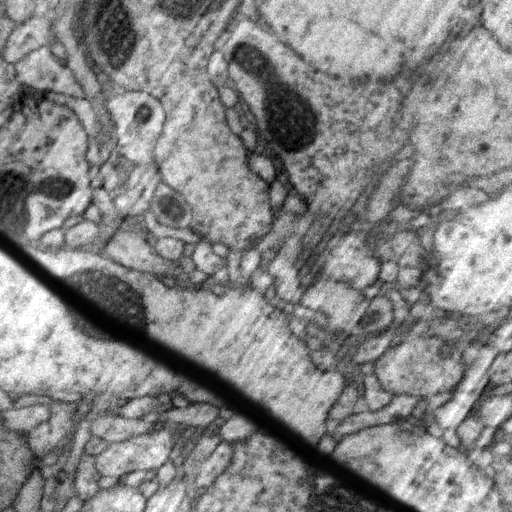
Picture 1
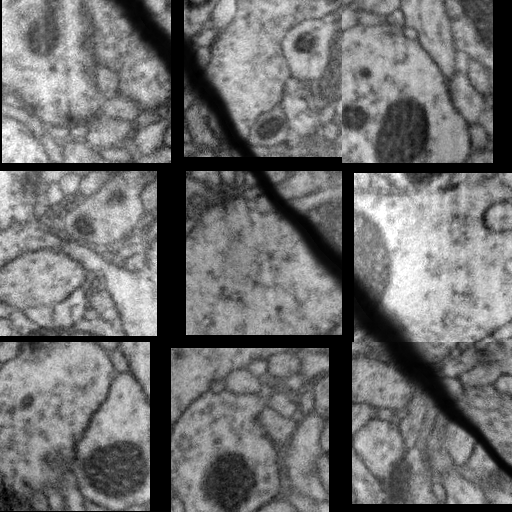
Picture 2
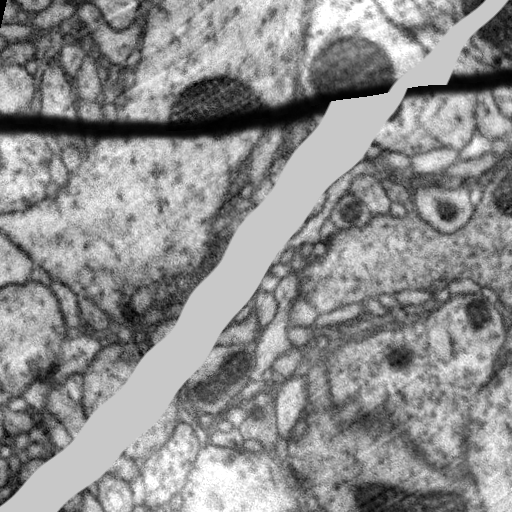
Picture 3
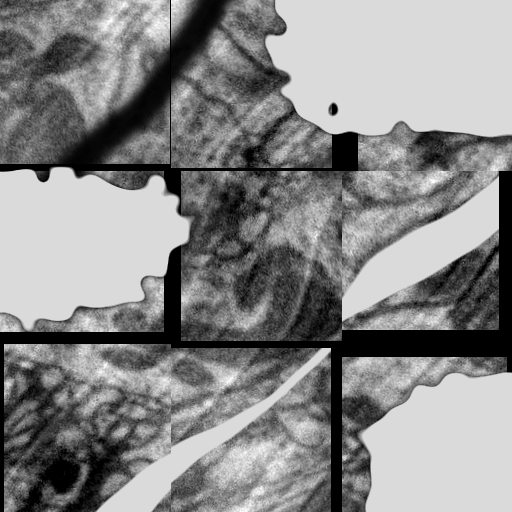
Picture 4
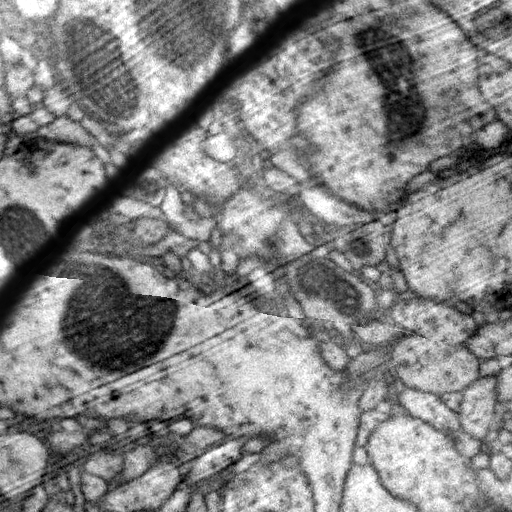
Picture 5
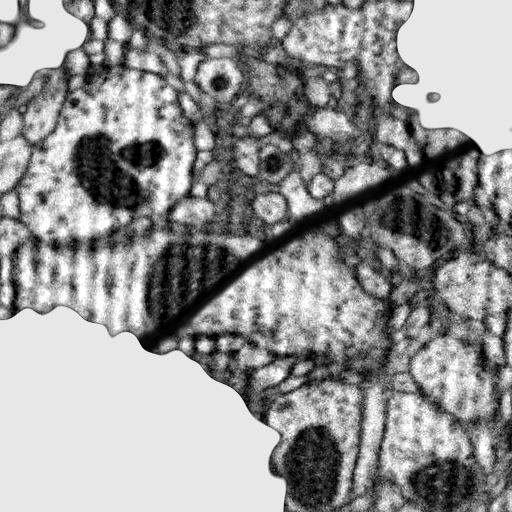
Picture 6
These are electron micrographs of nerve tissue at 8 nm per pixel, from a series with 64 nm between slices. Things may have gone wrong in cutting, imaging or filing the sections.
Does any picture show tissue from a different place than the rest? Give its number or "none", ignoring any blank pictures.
4

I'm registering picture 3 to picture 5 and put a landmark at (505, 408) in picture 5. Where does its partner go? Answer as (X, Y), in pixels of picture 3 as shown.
(59, 440)

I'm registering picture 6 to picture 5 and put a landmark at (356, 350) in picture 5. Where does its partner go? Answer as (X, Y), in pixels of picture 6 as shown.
(401, 277)

